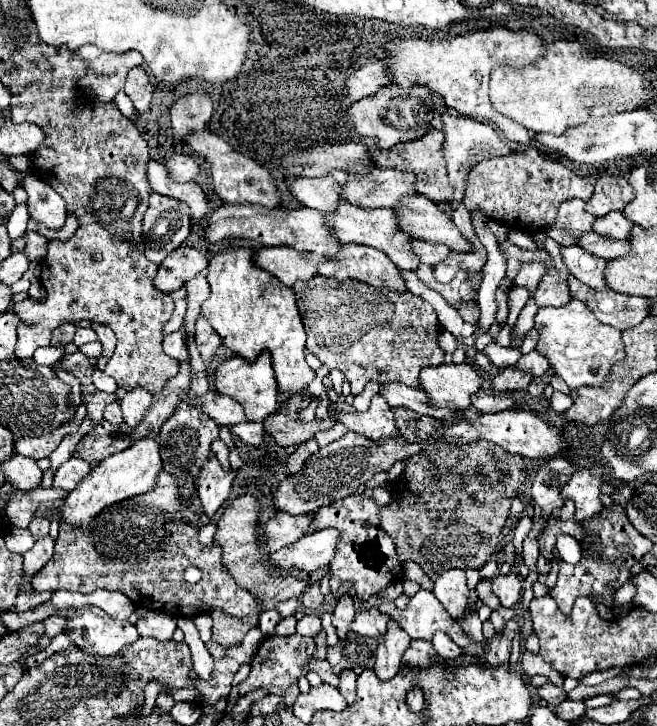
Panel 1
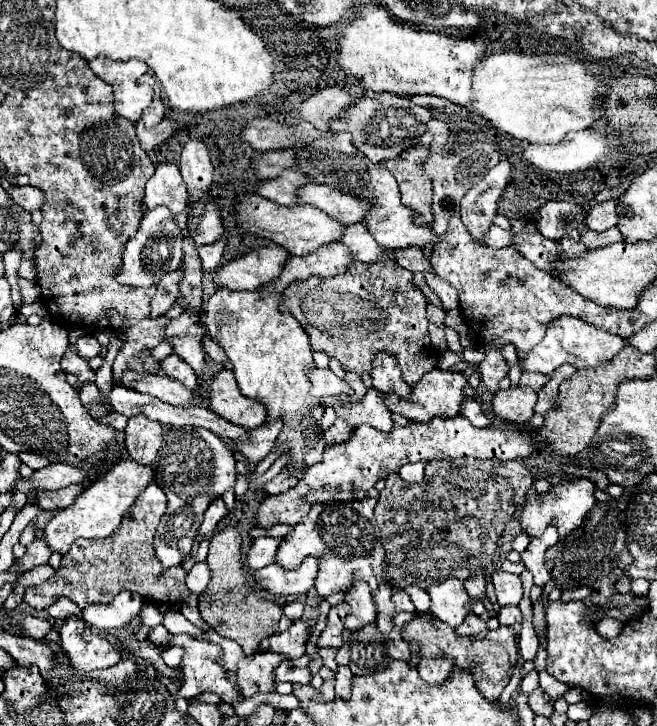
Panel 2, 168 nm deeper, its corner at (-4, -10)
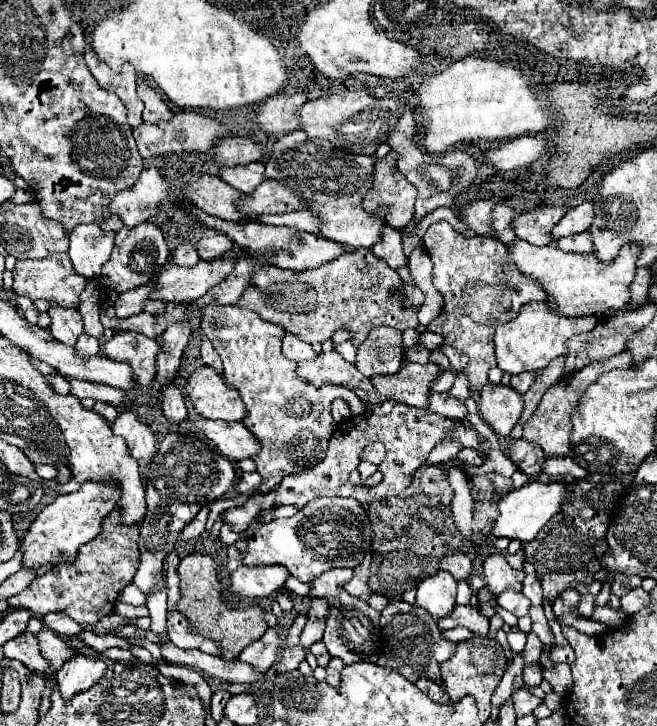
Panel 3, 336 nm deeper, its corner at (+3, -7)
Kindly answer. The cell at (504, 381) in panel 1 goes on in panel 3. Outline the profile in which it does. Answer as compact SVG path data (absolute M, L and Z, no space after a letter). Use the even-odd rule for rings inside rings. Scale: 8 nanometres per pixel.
M487 382L481 390L479 412L501 436L509 436L511 428L519 422L523 410L523 396L511 386Z

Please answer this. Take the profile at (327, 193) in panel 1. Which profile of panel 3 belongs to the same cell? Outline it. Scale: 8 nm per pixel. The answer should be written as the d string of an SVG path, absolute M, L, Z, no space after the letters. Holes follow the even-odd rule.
M253 162L247 168L221 168L219 176L243 194L251 194L265 180L265 164Z

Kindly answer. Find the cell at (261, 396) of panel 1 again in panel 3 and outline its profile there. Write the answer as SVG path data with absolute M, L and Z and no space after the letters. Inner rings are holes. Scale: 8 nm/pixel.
M209 366L193 372L187 382L187 394L193 408L203 418L239 422L247 416L245 404L235 388L231 388L225 378Z

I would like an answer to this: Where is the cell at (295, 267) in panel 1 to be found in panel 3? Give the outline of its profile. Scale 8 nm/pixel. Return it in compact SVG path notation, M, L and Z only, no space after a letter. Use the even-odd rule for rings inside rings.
M215 258L215 260L201 260L197 266L175 266L165 264L157 284L161 284L161 292L153 296L155 300L165 302L181 302L181 300L197 300L205 296L213 286L221 284L225 278L233 274L235 258Z

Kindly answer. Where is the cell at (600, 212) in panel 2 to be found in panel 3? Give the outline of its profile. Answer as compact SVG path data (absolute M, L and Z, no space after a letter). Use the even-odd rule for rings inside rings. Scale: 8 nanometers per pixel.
M585 202L573 210L569 210L559 224L553 228L553 236L555 238L563 238L563 236L571 236L571 234L579 234L585 232L595 220L595 210L593 210L593 202Z

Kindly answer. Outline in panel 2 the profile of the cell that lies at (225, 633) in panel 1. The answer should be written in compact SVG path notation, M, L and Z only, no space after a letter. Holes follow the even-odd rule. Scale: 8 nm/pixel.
M232 527L222 529L210 539L210 551L206 559L210 569L210 583L200 595L200 615L216 633L236 641L246 655L252 655L256 653L262 639L276 633L278 619L282 617L282 607L274 601L256 597L256 593L246 585L240 549L240 535Z

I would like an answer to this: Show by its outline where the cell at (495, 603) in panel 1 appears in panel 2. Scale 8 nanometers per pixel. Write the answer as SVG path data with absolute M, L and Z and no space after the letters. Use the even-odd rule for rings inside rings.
M478 573L478 575L470 577L470 579L466 579L466 581L464 581L464 589L468 591L468 595L470 595L472 599L482 599L482 597L486 597L486 581L484 581L484 575Z

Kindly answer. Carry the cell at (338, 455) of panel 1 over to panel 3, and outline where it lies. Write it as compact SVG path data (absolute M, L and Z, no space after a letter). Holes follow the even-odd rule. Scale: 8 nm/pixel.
M395 404L391 414L387 414L387 416L375 416L371 412L351 416L351 418L347 418L335 426L335 432L329 440L327 456L317 464L317 468L289 474L281 480L279 488L275 488L273 492L253 494L243 506L235 506L235 508L225 510L223 522L229 522L235 532L245 532L249 528L249 524L253 520L257 520L263 510L271 510L271 508L283 506L283 504L303 508L315 496L353 496L361 504L365 504L365 502L371 504L373 500L379 500L383 496L393 496L393 494L397 494L409 486L415 470L425 462L429 452L439 442L443 442L445 438L461 442L463 448L479 450L479 446L481 446L479 434L471 426L465 426L463 422L439 416L439 414L429 412L425 408L423 410L421 408L405 408L405 404ZM371 442L383 442L387 448L387 458L379 466L383 480L381 480L381 484L377 484L373 488L355 486L349 482L349 474L359 466L359 454Z

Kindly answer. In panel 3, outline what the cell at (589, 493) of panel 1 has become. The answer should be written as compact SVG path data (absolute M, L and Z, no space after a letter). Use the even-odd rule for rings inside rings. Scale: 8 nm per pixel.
M531 480L525 486L517 488L517 490L511 490L505 498L501 498L501 502L497 506L499 508L499 518L495 520L491 534L497 536L497 538L507 536L507 538L513 538L513 540L521 540L523 544L531 542L539 534L539 530L555 514L559 514L565 498L567 498L567 484L563 484L563 482L543 484L539 480Z

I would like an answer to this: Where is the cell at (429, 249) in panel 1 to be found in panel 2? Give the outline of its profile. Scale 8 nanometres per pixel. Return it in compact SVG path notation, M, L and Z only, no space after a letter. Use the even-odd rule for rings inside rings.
M406 247L402 251L394 251L394 259L408 271L418 273L418 271L430 271L432 267L428 265L428 261L424 259L420 247Z

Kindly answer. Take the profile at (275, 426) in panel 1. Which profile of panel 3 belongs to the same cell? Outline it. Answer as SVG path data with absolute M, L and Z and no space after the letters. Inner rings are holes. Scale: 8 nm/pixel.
M197 418L195 426L205 432L209 440L215 442L217 450L229 460L245 460L259 454L259 440L247 430L243 422L217 422L207 418Z

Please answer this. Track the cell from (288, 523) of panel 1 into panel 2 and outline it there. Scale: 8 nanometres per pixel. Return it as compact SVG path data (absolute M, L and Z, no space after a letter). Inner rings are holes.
M260 537L260 539L252 541L248 555L246 555L246 565L252 571L256 571L256 569L262 569L262 567L274 563L278 543L280 543L280 539L274 539L274 537Z

